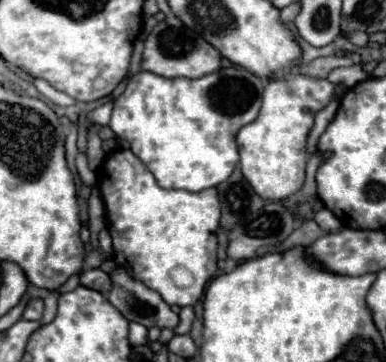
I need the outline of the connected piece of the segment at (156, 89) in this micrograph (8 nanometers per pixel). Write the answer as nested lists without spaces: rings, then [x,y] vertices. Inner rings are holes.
[[[221,67],[215,73],[203,75],[199,79],[165,79],[149,71],[139,71],[125,87],[125,91],[113,101],[113,115],[109,127],[119,139],[131,145],[131,151],[147,165],[163,189],[185,189],[203,191],[215,187],[229,179],[233,173],[239,151],[237,151],[237,131],[243,125],[255,121],[261,109],[261,95],[265,89],[265,79],[253,75],[243,67]]]

